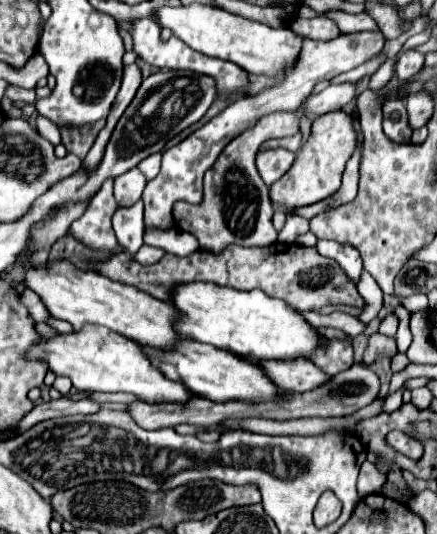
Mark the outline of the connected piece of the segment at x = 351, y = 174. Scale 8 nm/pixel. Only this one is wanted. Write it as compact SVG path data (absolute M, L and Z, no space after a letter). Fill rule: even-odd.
M355 122L355 132L359 134L359 144L357 144L357 150L353 152L349 162L347 162L347 166L345 166L341 188L339 188L333 196L329 196L329 198L317 202L317 204L303 206L303 208L299 208L299 210L293 210L295 214L299 214L299 216L303 216L303 218L313 218L313 216L317 216L319 212L325 212L325 210L329 210L329 208L335 208L335 206L341 206L341 204L351 202L351 200L357 196L359 162L361 162L361 150L363 150L363 132L361 132L361 126L359 126L357 122Z

